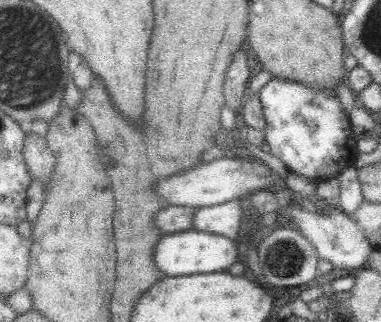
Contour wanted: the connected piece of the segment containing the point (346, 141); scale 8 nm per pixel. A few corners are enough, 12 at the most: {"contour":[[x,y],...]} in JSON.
{"contour":[[271,77],[264,148],[320,182],[353,165],[334,89]]}

